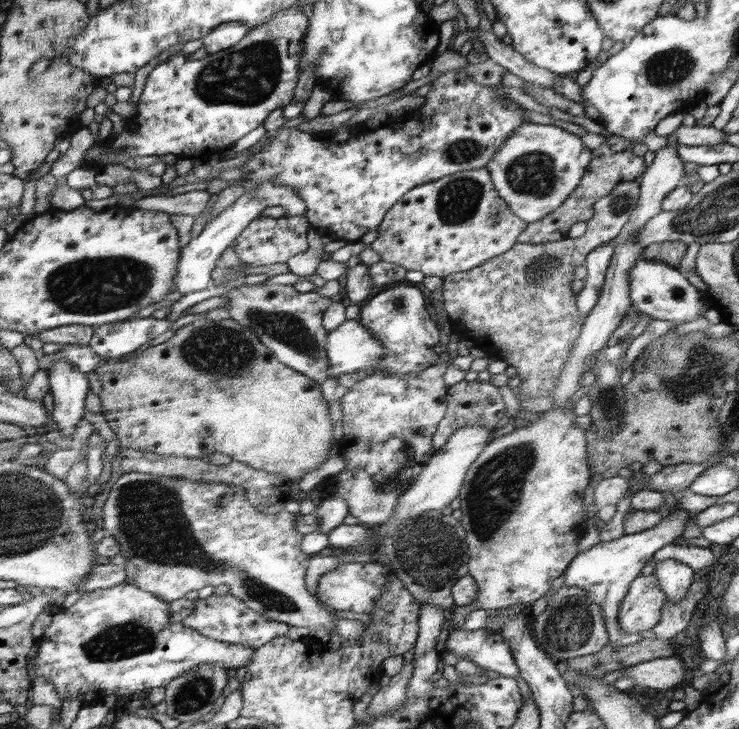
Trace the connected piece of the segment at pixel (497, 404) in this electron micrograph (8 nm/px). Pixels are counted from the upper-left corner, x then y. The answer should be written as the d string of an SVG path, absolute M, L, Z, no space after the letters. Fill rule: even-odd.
M478 379L474 382L466 382L466 380L455 384L448 388L448 412L439 422L436 434L432 436L434 448L442 449L446 445L446 441L458 431L458 429L468 425L482 425L488 429L495 430L496 424L505 416L506 406L498 387L492 383L481 382Z

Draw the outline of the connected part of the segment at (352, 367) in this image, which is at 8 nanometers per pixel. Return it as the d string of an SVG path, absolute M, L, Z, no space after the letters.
M346 319L338 328L328 331L327 356L330 366L327 368L327 379L338 380L345 374L368 372L372 368L378 368L383 362L384 351L386 351L384 344L378 342L378 338L362 322Z

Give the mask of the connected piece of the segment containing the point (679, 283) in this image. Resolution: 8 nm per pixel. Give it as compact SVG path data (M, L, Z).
M643 252L640 253L638 261L634 261L634 265L630 267L628 290L632 307L636 308L639 314L648 314L656 320L672 320L676 324L698 318L704 303L708 302L703 292L700 292L680 269L672 267L666 261L652 261L644 257Z

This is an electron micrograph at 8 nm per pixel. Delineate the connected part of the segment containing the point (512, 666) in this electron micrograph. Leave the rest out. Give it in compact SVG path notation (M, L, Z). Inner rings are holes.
M456 628L446 642L446 653L472 661L486 671L498 672L500 676L513 679L520 676L512 652L499 633L489 633L484 629L470 631Z

